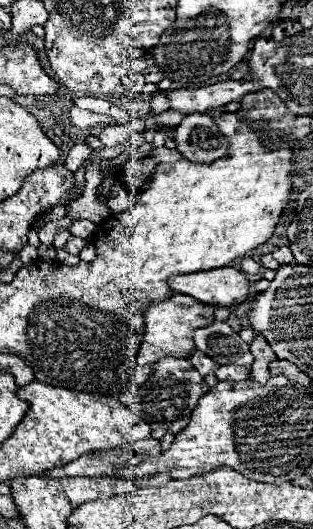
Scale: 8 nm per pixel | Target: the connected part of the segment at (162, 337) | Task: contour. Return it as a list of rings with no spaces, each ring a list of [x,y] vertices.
[[[183,296],[183,304],[175,304],[173,300],[167,302],[155,302],[145,310],[145,340],[141,344],[139,356],[137,356],[137,366],[133,372],[133,382],[141,386],[151,374],[153,374],[153,364],[165,356],[173,358],[189,358],[195,352],[195,342],[193,342],[193,332],[197,328],[209,326],[215,320],[213,316],[213,306],[195,302],[189,296]]]

